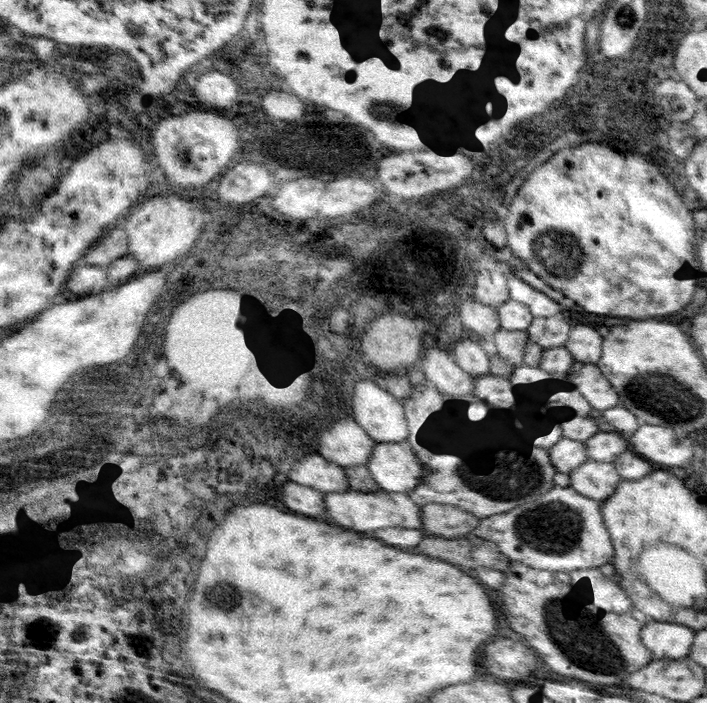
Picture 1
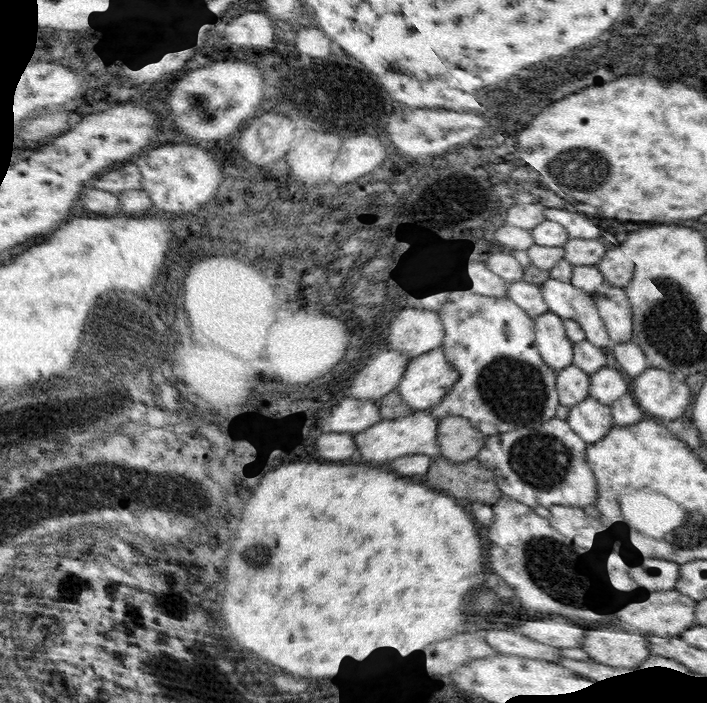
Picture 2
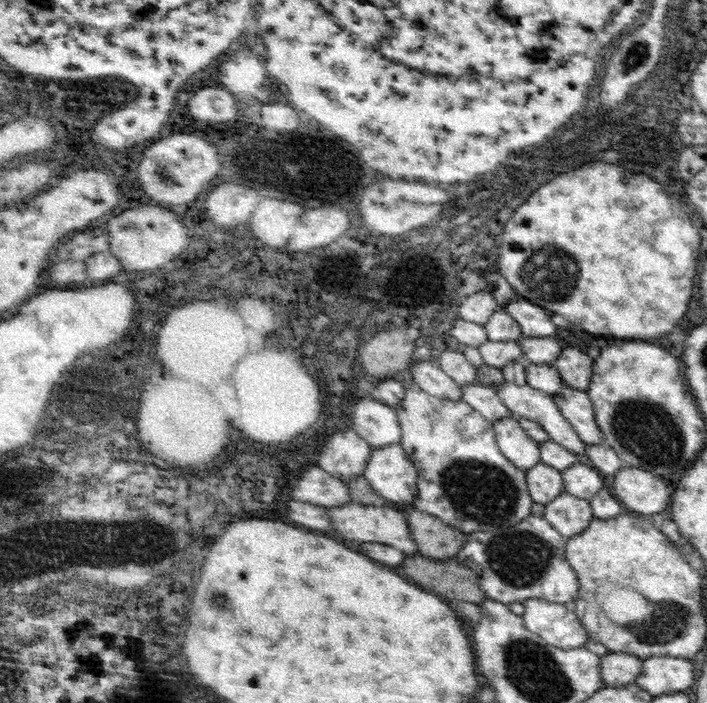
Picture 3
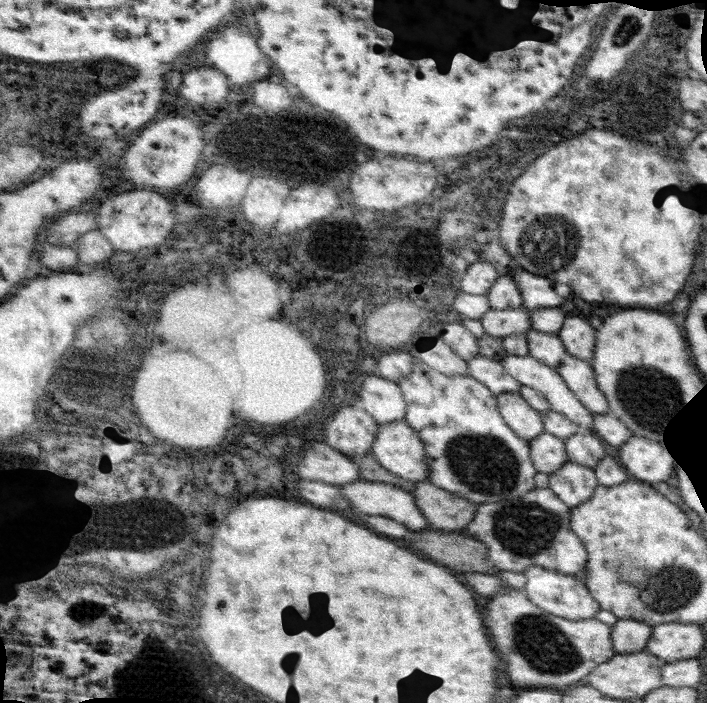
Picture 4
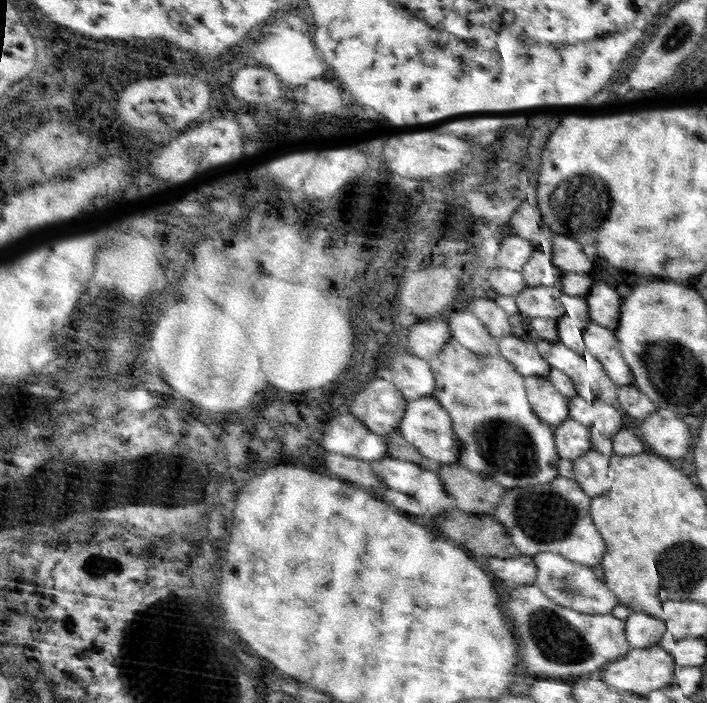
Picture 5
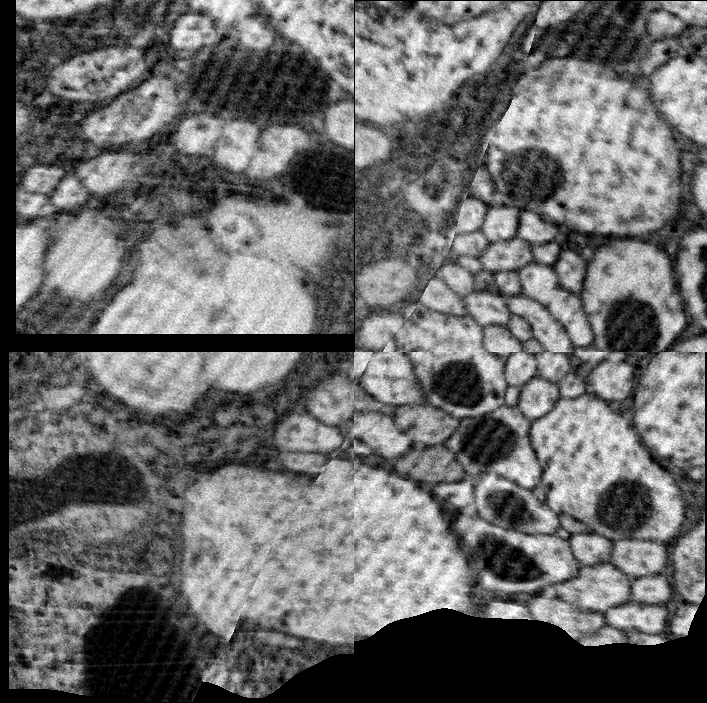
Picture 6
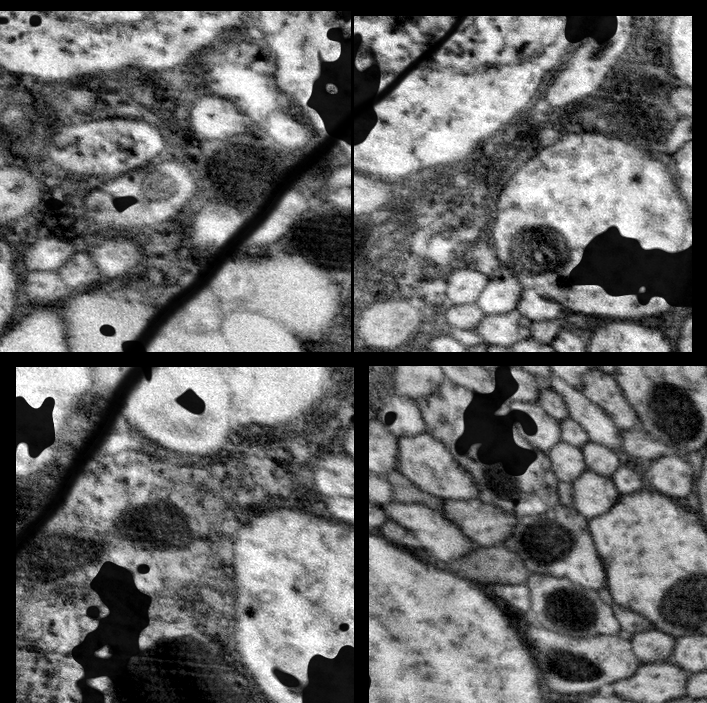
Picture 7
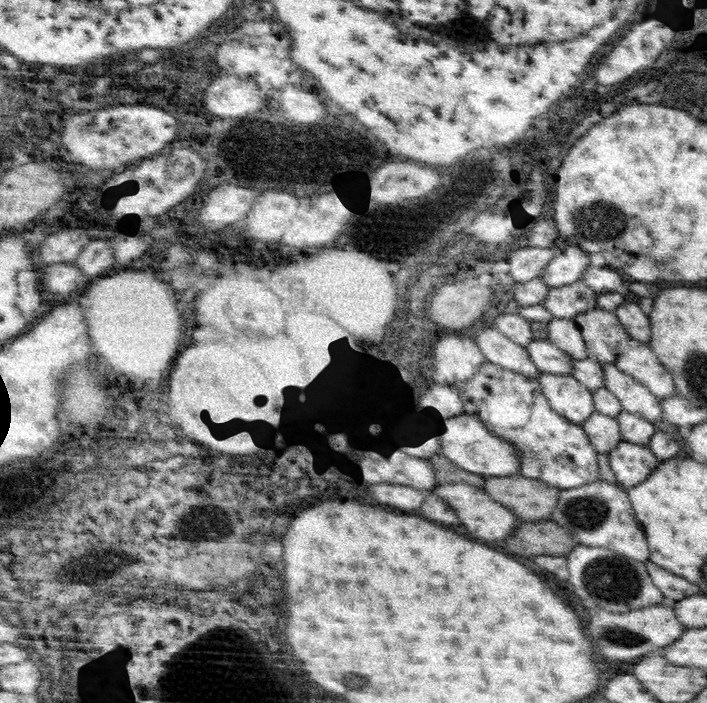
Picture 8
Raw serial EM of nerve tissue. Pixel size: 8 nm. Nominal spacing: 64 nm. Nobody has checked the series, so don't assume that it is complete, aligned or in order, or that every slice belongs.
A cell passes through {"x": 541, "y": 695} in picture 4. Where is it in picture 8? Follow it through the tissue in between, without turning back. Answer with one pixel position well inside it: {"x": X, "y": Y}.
{"x": 624, "y": 690}

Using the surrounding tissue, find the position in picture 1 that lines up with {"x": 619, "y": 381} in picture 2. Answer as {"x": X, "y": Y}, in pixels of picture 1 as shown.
{"x": 619, "y": 439}

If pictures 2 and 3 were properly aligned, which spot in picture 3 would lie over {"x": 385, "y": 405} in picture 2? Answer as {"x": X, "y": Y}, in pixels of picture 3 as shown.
{"x": 347, "y": 485}

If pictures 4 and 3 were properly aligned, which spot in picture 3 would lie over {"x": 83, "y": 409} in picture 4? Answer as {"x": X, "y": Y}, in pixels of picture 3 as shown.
{"x": 82, "y": 428}

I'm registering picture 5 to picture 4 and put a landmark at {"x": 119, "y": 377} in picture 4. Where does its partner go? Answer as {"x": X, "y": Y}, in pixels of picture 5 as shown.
{"x": 143, "y": 323}

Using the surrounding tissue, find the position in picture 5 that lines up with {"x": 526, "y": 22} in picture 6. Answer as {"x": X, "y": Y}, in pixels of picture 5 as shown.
{"x": 627, "y": 62}

